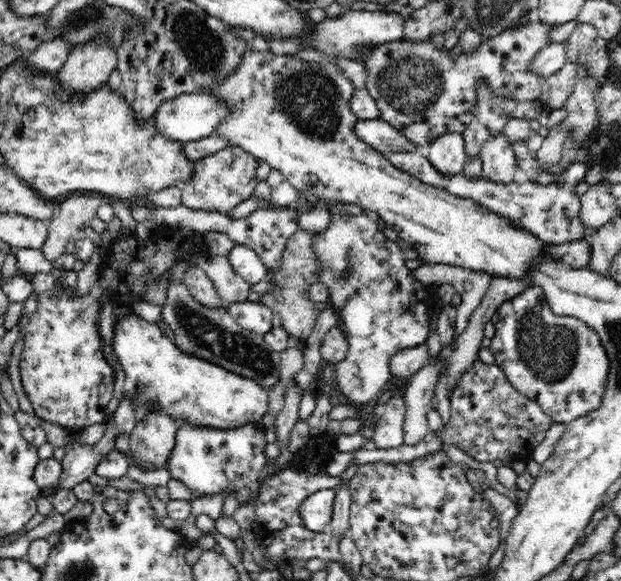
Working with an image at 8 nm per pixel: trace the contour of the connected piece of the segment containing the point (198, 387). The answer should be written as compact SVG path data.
M134 311L129 312L129 314L119 315L117 318L115 318L114 323L112 324L112 341L110 344L112 344L112 352L114 352L123 372L126 374L126 377L131 378L131 380L137 384L137 388L141 389L142 400L151 399L160 402L159 409L152 409L150 411L163 410L167 414L175 414L179 420L187 419L191 421L191 423L195 423L197 425L221 429L237 428L249 423L257 424L261 416L263 416L263 413L267 412L270 389L267 389L265 386L261 386L261 384L257 383L257 381L253 380L253 378L238 375L236 372L229 372L221 366L217 366L216 364L209 364L208 362L205 362L196 356L187 356L184 352L179 352L176 344L167 336L165 336L165 334L163 334L163 332L159 329L159 327L157 327L155 323L151 323L145 319L145 317L141 317L139 314L135 314Z

